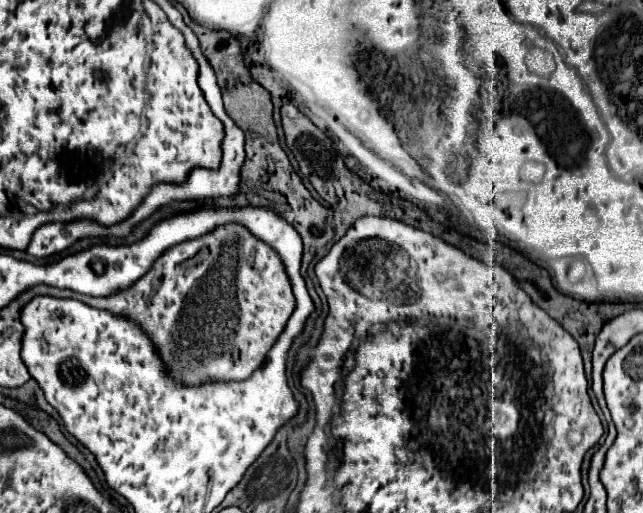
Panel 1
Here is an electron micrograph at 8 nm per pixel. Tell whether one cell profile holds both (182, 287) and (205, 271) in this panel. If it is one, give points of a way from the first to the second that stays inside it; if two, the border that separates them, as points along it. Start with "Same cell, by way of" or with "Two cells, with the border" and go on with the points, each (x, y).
Same cell, by way of (189, 280), (198, 272)

